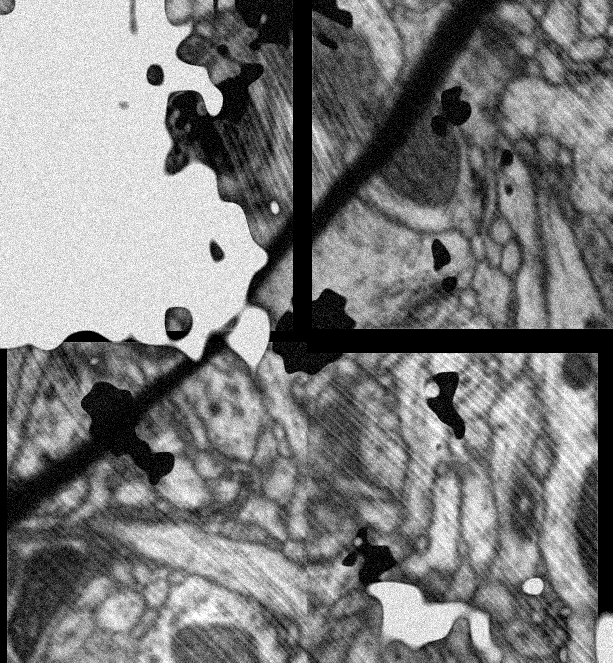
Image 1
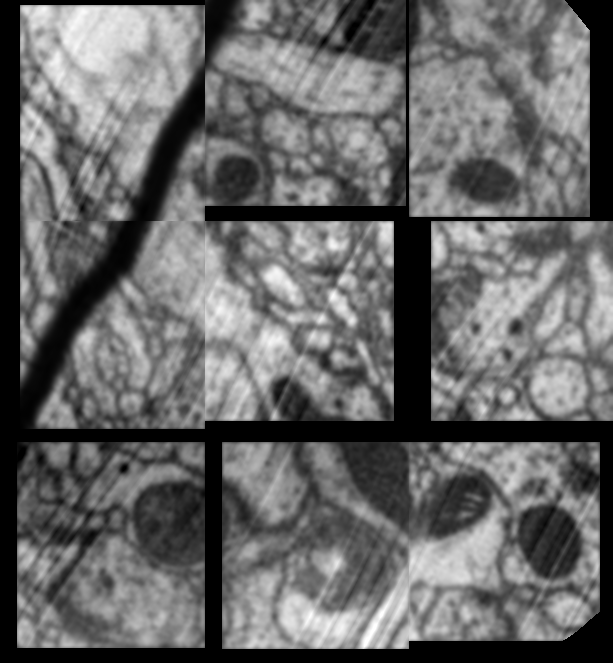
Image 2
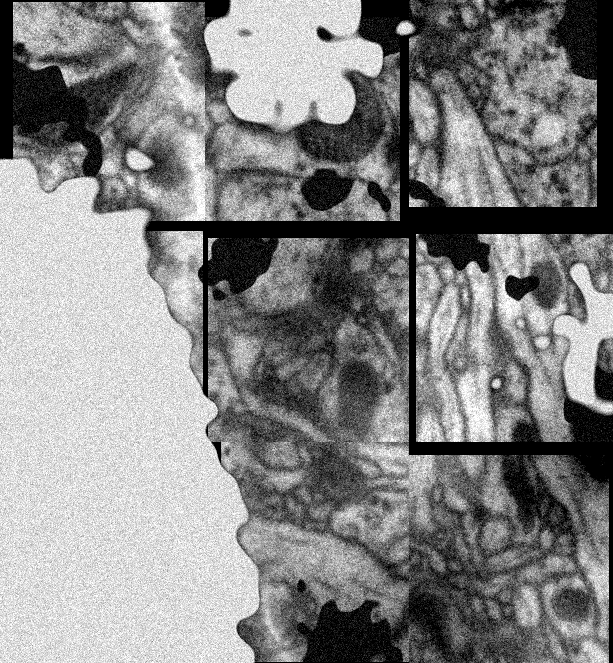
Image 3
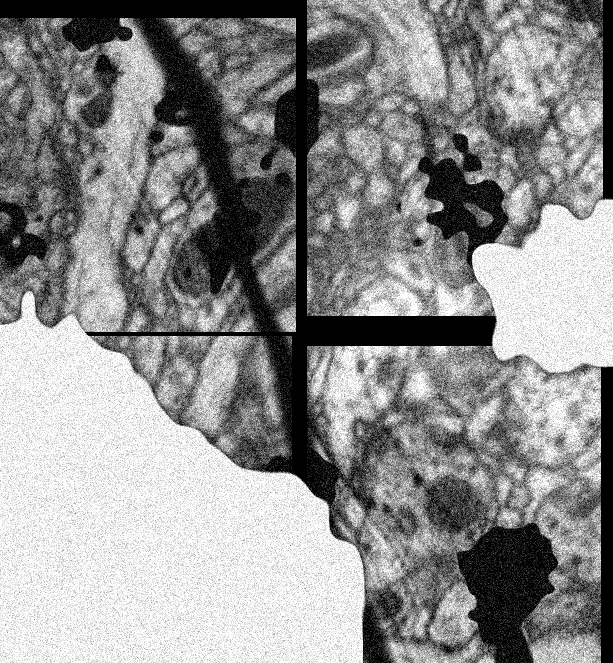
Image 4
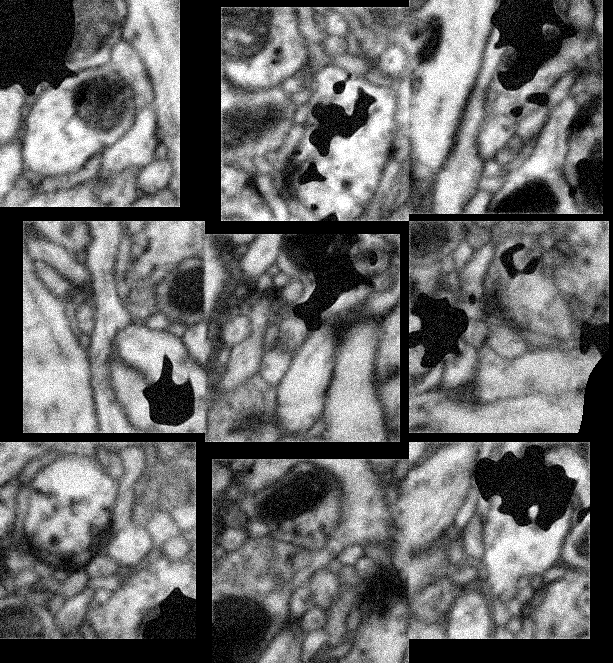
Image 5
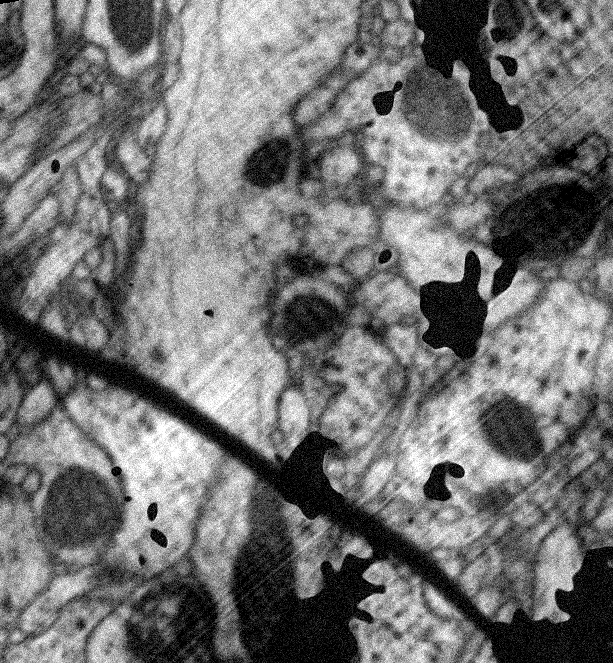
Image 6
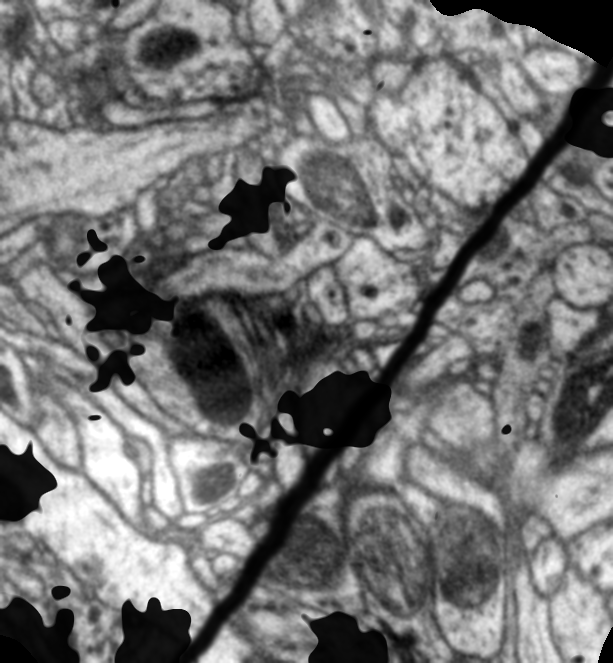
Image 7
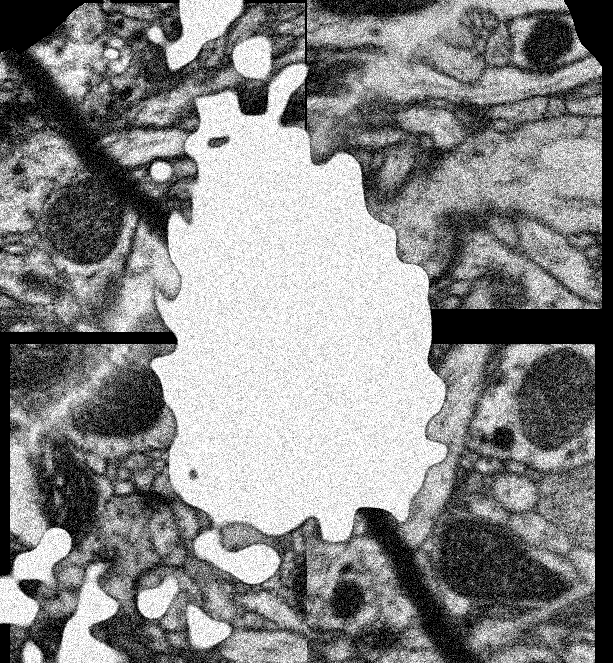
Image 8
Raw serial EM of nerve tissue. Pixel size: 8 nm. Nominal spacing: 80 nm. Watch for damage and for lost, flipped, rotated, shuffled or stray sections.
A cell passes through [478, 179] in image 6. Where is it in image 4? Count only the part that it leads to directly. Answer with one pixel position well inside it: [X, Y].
[581, 120]

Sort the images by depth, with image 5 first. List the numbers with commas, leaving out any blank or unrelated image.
5, 4, 7, 3, 1, 8, 2, 6

